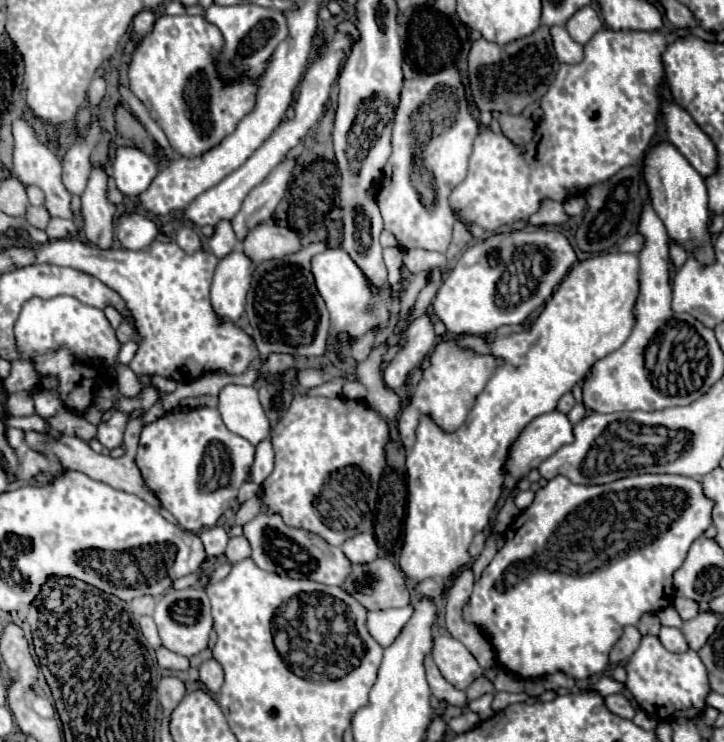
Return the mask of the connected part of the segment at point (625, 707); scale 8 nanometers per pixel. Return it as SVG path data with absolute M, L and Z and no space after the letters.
M622 693L608 695L608 697L606 697L606 707L608 707L612 713L616 713L616 715L620 715L620 717L624 717L624 719L634 719L634 715L636 715L636 711L638 711L638 707L632 705L632 701L630 701L628 697L624 697Z

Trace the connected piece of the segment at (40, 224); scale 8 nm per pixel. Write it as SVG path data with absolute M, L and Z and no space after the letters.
M34 205L28 207L26 215L28 215L28 223L32 227L38 227L38 229L44 229L44 219L50 219L50 215L44 207L34 207Z

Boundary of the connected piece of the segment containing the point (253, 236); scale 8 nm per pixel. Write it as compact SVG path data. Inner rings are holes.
M260 223L242 241L242 251L256 265L266 259L278 259L300 249L300 237L286 227Z

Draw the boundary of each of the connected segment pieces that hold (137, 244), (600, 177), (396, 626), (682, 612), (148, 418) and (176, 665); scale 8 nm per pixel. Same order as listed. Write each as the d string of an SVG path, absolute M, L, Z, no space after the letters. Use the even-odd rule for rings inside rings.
M140 213L124 215L118 223L120 225L116 227L116 237L126 249L132 251L146 251L160 233L160 227Z
M602 29L590 43L584 45L584 61L578 65L560 65L560 71L542 97L544 117L536 127L532 145L516 145L506 135L494 133L490 127L482 127L474 139L474 151L470 155L470 169L466 179L452 189L450 207L460 215L462 223L476 223L484 231L498 231L500 227L514 227L534 215L544 199L564 203L568 197L582 195L590 187L604 183L616 175L622 167L644 161L644 153L656 133L656 119L660 111L660 85L664 79L662 53L670 43L680 37L688 37L686 29L678 29L670 35L644 33L644 31L610 31Z
M406 605L402 609L382 609L382 611L368 611L366 627L368 633L376 639L380 647L390 647L394 639L402 633L402 627L410 621L410 615L414 613L412 605Z
M676 597L674 599L674 609L678 611L678 615L686 621L686 619L692 619L698 615L698 603L694 603L692 599L682 599L682 597Z
M158 391L160 393L160 399L144 413L144 417L142 417L142 423L144 425L150 425L150 423L154 423L154 421L158 421L162 415L166 415L166 409L164 409L164 405L162 405L162 397L164 397L164 393L162 391Z
M158 647L156 649L156 659L158 659L158 665L160 667L164 667L164 669L174 669L174 671L178 671L178 669L188 669L188 659L184 657L184 655L178 655L178 653L174 653L174 651L170 651L170 649L166 649L166 647Z

